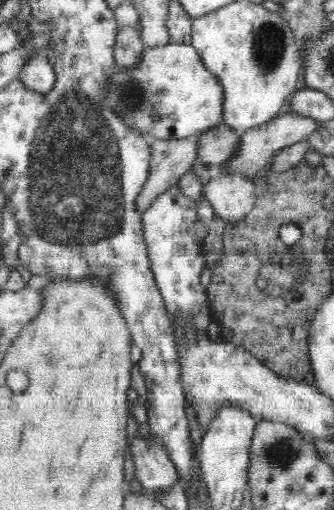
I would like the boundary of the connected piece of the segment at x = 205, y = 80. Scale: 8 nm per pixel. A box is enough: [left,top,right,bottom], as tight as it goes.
[103,42,225,139]

